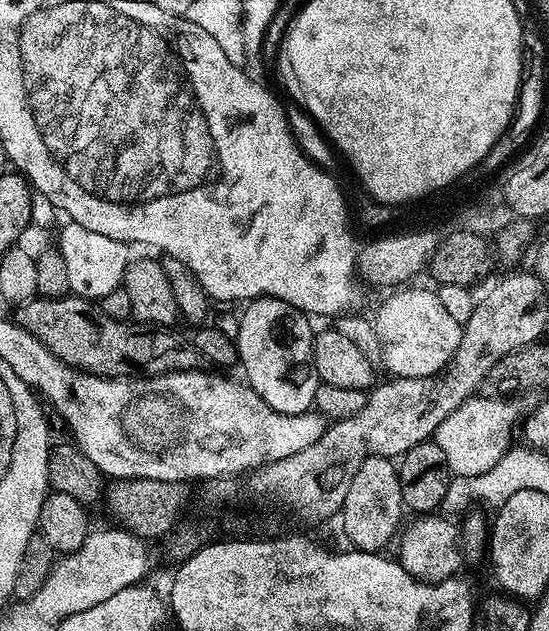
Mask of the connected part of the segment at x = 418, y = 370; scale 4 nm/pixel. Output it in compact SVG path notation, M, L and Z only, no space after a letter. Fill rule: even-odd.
M399 288L391 294L379 306L379 311L376 312L375 318L373 317L373 325L377 332L377 340L381 342L381 356L383 357L383 366L386 369L391 369L390 373L397 378L424 378L430 374L438 374L440 370L446 370L448 362L451 357L457 352L457 348L461 344L461 336L463 335L463 328L460 322L453 320L453 316L449 316L449 312L445 312L445 304L441 304L438 293L432 290L407 290L411 288Z

